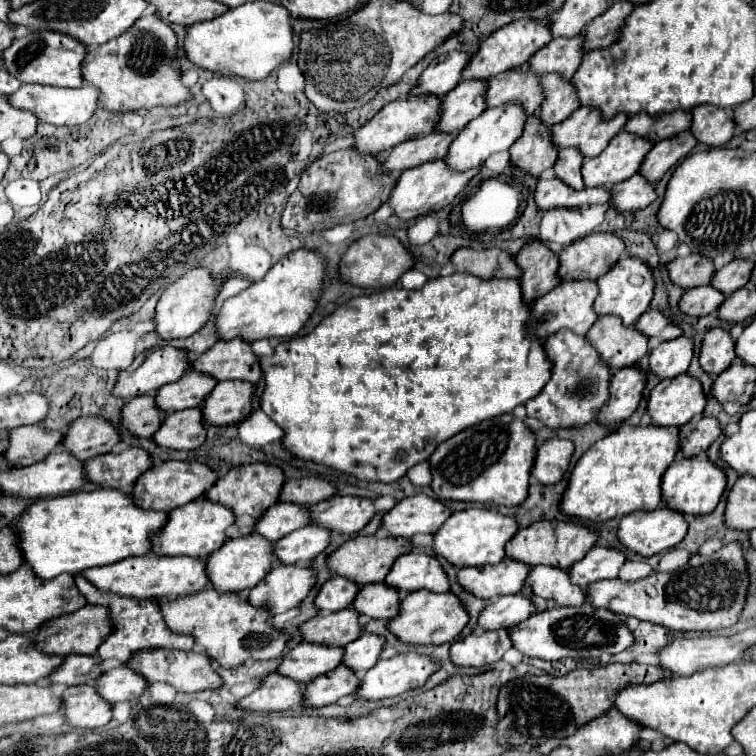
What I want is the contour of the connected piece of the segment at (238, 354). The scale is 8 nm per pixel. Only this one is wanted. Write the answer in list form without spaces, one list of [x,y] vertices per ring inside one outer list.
[[[240,338],[228,342],[218,340],[210,350],[190,362],[190,370],[208,374],[218,382],[244,380],[256,384],[262,376],[258,358],[250,352],[250,346]]]

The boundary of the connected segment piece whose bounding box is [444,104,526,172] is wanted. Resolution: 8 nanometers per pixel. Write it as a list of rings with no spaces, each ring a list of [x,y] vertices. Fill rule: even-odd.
[[[506,104],[502,108],[488,108],[484,114],[480,114],[472,122],[468,122],[460,130],[460,134],[450,142],[448,152],[444,156],[446,166],[452,168],[454,172],[466,172],[466,170],[484,166],[488,156],[508,150],[520,138],[524,122],[526,122],[526,114],[518,104]]]

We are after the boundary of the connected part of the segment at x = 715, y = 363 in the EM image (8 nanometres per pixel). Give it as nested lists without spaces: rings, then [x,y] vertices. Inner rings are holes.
[[[712,328],[704,334],[702,348],[700,348],[700,366],[702,370],[714,380],[722,370],[730,366],[734,360],[734,342],[728,332],[722,328]]]

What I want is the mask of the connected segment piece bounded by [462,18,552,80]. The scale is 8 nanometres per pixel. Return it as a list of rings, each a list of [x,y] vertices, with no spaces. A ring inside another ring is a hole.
[[[546,18],[542,20],[516,20],[496,32],[492,32],[478,48],[478,52],[470,58],[470,62],[464,68],[462,80],[488,80],[496,74],[502,74],[506,70],[512,70],[524,62],[530,60],[530,56],[540,50],[544,44],[548,44],[550,38],[550,30],[548,30],[548,22]]]

